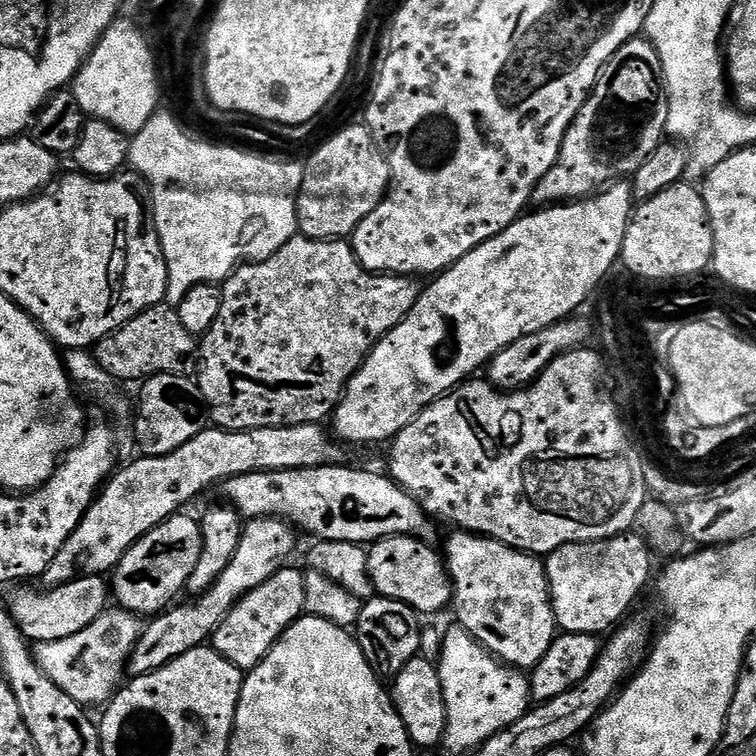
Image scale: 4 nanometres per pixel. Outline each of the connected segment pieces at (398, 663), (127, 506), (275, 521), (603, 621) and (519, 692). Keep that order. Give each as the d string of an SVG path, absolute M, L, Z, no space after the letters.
M376 594L371 600L363 601L361 616L354 627L354 635L366 658L381 677L394 678L408 662L421 655L420 620L421 613L397 600Z
M323 423L299 424L298 426L270 426L269 428L255 428L254 430L242 430L232 432L229 428L206 426L186 446L178 446L165 456L141 455L140 460L132 460L124 469L113 471L110 479L100 489L92 505L84 512L82 522L66 538L62 550L54 557L54 562L43 574L45 585L68 584L83 576L104 576L111 573L124 556L124 551L134 546L150 530L154 530L165 520L177 515L191 502L195 496L203 494L207 488L219 485L221 482L234 478L238 474L250 474L251 472L281 472L282 470L298 470L299 468L318 468L327 463L340 464L343 461L344 452L341 445L328 444L328 432Z
M279 518L248 520L238 542L238 550L234 550L230 566L226 566L226 570L222 572L218 582L210 586L210 590L206 590L206 594L189 599L189 604L177 603L169 607L143 625L140 640L128 659L127 675L132 678L145 676L174 662L174 658L182 658L182 654L190 650L207 645L218 630L222 618L230 614L232 607L246 594L250 594L250 590L262 586L262 582L266 582L291 561L288 559L296 548L295 535L297 536L297 533L293 525Z
M639 534L611 536L609 540L591 540L588 544L567 544L554 550L546 557L546 567L557 625L565 633L581 632L583 636L615 629L647 586L652 560L653 553Z
M453 626L445 634L438 667L446 698L446 730L442 744L452 752L470 754L481 748L494 734L518 722L533 703L529 677L521 669L497 660L462 627Z

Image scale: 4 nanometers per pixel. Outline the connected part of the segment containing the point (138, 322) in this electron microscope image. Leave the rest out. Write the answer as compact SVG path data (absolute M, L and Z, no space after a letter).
M161 302L139 312L118 330L106 334L95 344L94 355L98 366L102 366L102 370L117 382L143 382L158 374L186 376L197 371L198 340L186 330L186 326L182 326L182 318L178 318L175 307Z

